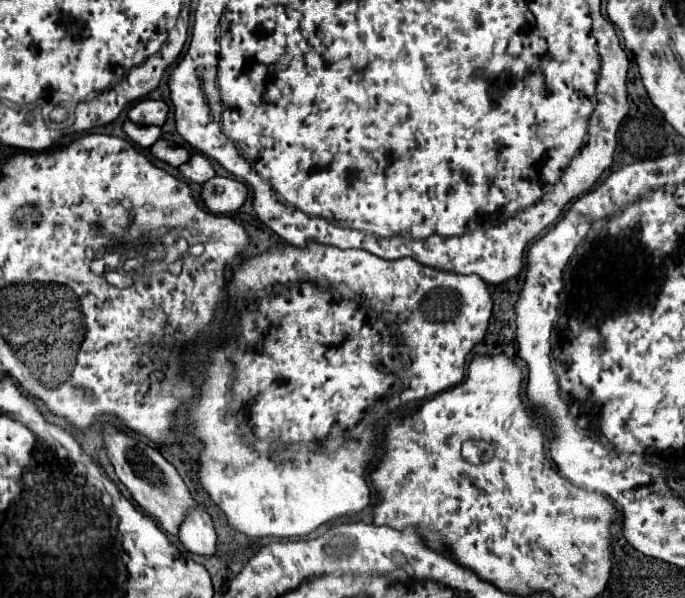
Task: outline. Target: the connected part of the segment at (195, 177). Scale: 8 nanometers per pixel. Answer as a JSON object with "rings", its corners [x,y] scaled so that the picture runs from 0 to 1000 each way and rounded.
{"rings":[[[283,256],[274,273],[263,276],[263,289],[283,306],[301,306],[304,299],[309,299],[315,293],[307,266],[295,256]]]}

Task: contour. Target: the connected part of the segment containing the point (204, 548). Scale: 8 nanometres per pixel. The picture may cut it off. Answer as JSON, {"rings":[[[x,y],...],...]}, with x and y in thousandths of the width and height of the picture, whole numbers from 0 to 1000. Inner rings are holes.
{"rings":[[[286,848],[286,855],[274,861],[274,871],[269,871],[263,881],[260,901],[283,928],[295,928],[295,931],[315,928],[318,895],[307,861],[295,848]]]}

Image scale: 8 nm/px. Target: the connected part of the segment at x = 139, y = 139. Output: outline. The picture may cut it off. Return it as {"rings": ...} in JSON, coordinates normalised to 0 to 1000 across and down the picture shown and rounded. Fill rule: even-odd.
{"rings":[[[193,202],[181,206],[181,219],[204,246],[222,246],[236,229],[236,216],[234,212],[210,212],[210,209],[199,209]]]}

